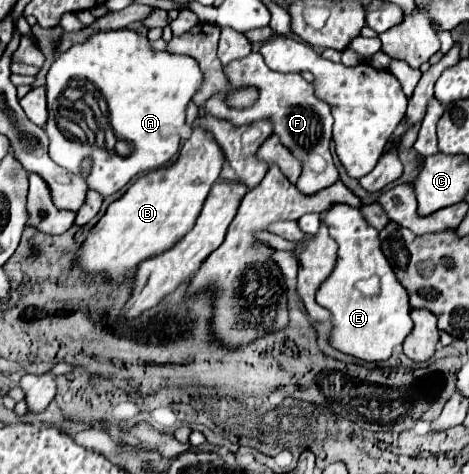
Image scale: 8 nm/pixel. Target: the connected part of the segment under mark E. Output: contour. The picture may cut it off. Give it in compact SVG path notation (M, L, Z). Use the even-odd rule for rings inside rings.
M333 205L323 213L323 221L329 227L329 235L339 245L335 269L317 289L317 303L331 311L333 329L329 343L337 351L363 361L385 361L391 357L393 349L401 347L403 337L413 329L407 291L395 279L395 273L381 251L379 233L363 219L359 209Z

